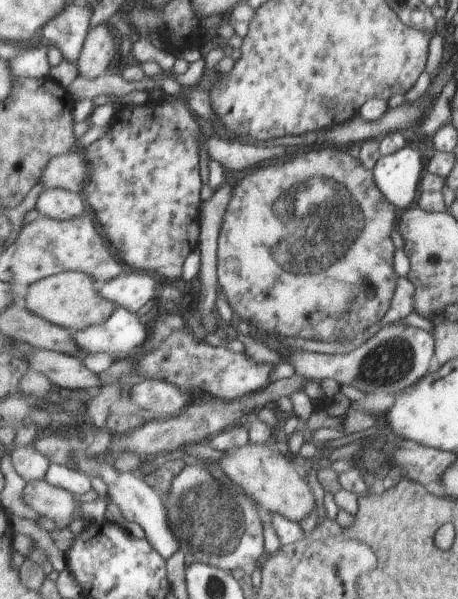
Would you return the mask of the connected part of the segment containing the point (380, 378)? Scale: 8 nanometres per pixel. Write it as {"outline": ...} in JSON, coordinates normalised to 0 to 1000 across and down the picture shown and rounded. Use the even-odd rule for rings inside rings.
{"outline":[[[843,541],[819,559],[801,566],[786,579],[753,591],[705,591],[670,588],[638,581],[607,586],[640,614],[646,626],[659,626],[668,636],[699,638],[703,633],[725,631],[738,643],[764,643],[782,648],[793,658],[838,656],[860,659],[884,646],[895,646],[917,634],[934,619],[939,599],[950,591],[948,563],[932,551],[908,548],[900,543]]]}

